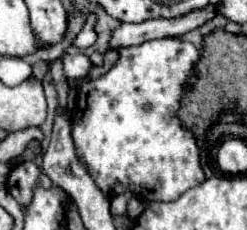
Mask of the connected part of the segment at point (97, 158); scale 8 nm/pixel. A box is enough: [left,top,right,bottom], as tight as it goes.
[72,37,204,203]

